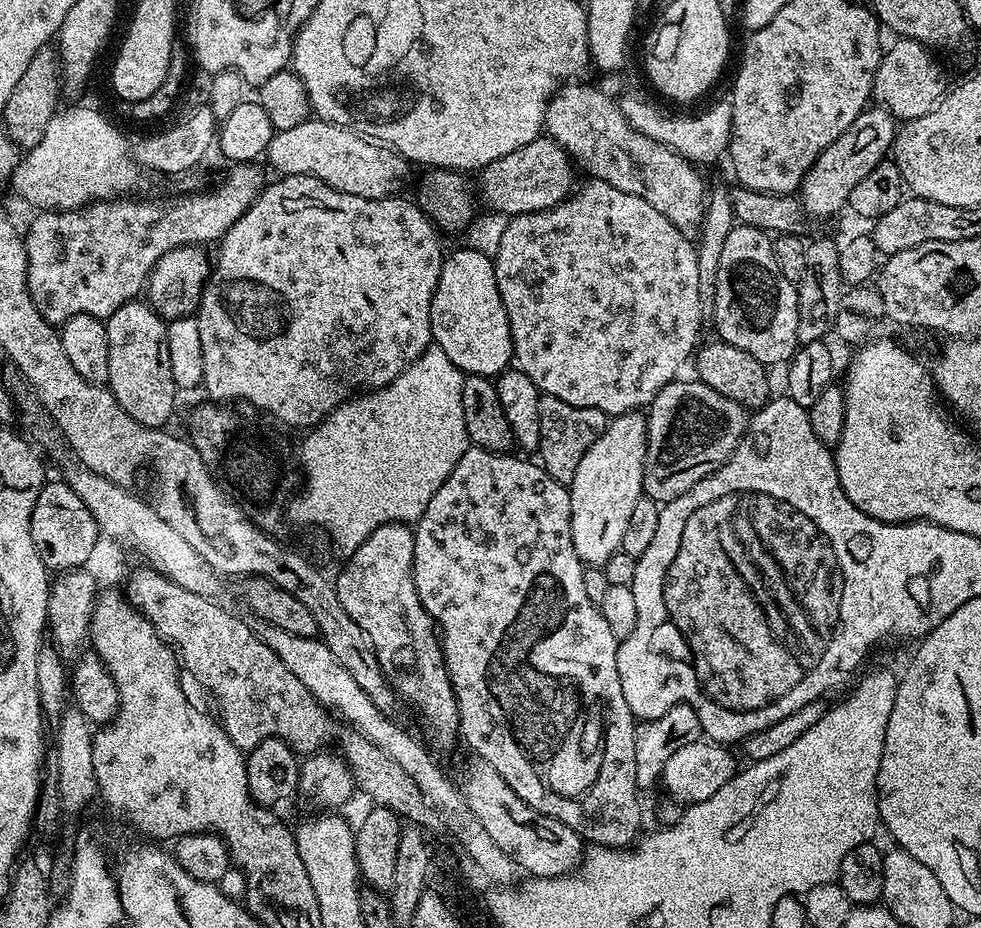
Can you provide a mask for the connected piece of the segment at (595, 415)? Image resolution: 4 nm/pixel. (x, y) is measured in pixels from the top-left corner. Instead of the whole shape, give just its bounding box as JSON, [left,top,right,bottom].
[538,395,609,485]

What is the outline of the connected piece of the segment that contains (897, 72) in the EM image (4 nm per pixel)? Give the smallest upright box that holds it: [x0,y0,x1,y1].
[872,40,946,122]

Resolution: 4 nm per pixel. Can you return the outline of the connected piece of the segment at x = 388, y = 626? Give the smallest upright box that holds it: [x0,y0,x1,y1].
[334,524,434,670]

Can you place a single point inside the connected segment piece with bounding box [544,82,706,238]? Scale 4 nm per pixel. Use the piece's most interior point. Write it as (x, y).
(589, 126)

